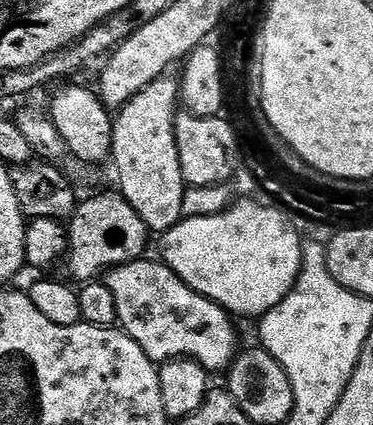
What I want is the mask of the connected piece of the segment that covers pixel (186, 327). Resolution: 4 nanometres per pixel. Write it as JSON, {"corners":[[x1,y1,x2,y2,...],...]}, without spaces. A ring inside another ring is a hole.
{"corners":[[150,259,133,260,119,268,111,268,105,277,104,283,108,290,112,290,112,298,116,298,116,314,122,331,127,332,136,346,140,346,140,350,144,350,144,354,148,354,148,358,159,366,168,360,185,358,204,366,207,373,225,373,240,351,238,332,234,329,235,321,231,313,221,308,215,300,204,298,199,292,192,290,161,259]]}

